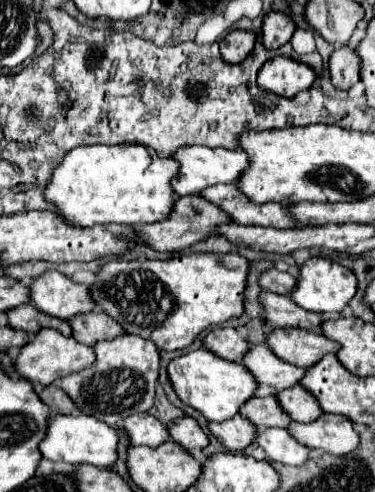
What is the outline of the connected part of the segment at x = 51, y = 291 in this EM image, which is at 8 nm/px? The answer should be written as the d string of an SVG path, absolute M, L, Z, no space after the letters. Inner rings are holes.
M55 270L35 278L31 284L31 304L41 312L63 320L95 310L95 300L91 298L89 286L73 282Z

